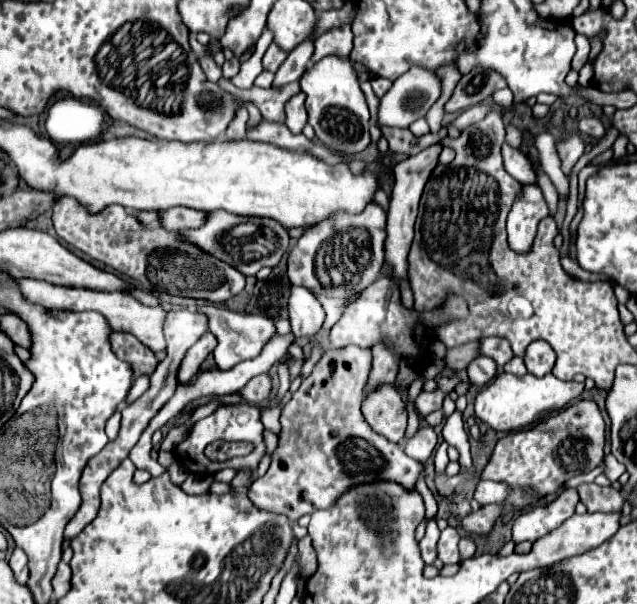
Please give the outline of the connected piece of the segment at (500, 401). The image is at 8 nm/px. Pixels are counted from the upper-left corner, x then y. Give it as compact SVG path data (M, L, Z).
M502 372L478 392L474 400L474 410L476 410L476 418L488 424L492 430L510 432L510 430L518 430L536 422L546 412L562 410L566 404L576 400L582 394L582 390L584 390L584 384L562 382L552 374L544 378L536 378L530 374L514 376L514 374Z

